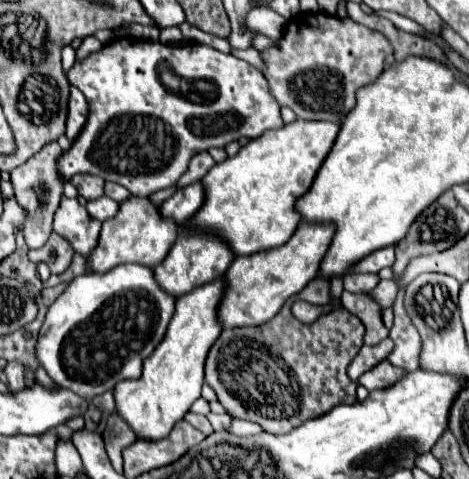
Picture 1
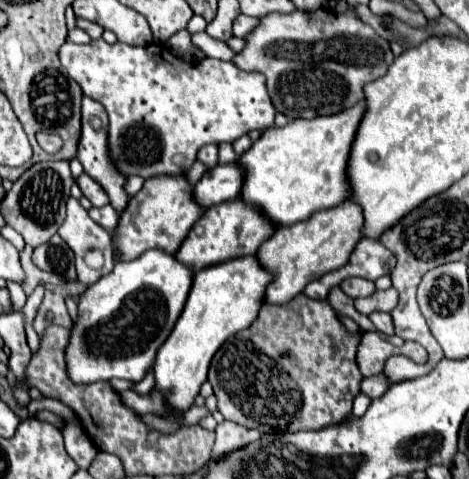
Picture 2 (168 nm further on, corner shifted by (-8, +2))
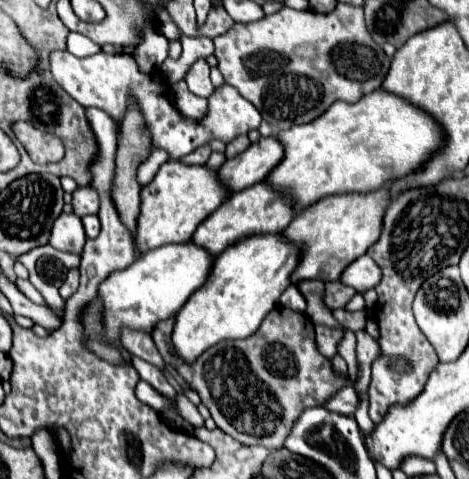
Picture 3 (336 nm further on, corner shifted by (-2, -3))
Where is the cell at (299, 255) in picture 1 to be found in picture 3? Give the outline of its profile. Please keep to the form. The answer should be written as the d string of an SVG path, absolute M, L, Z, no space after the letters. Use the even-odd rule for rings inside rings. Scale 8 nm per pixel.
M380 188L370 196L330 196L330 200L318 200L318 204L310 204L306 212L298 212L292 224L284 230L284 234L302 244L300 264L292 274L292 282L300 280L338 280L340 272L352 264L358 256L364 256L370 244L374 244L382 232L382 216L390 202L388 188Z

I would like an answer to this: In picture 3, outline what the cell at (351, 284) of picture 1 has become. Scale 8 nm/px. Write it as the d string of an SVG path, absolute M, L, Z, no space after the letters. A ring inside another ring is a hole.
M326 282L324 304L326 304L330 310L344 308L354 294L356 294L356 290L350 288L350 286L344 286L342 282Z

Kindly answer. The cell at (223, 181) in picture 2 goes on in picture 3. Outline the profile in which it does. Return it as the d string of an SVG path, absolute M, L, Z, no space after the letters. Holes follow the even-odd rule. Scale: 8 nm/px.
M272 134L250 144L236 158L226 160L218 174L222 176L222 182L236 192L264 180L266 172L270 172L278 160L282 160L282 144L278 144L278 136Z

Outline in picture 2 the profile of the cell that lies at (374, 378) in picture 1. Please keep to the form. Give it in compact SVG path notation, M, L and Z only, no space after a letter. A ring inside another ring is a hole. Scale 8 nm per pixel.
M384 373L366 377L366 379L362 381L362 393L366 393L370 399L380 397L388 387L390 387L390 383L388 383L388 377L386 377Z

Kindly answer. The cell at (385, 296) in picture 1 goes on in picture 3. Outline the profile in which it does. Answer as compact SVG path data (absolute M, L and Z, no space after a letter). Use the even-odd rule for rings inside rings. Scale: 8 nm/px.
M334 310L334 318L338 320L338 324L342 324L342 328L346 330L352 330L352 332L358 332L364 328L366 324L366 312L364 310L358 310L358 312L346 312L346 310Z

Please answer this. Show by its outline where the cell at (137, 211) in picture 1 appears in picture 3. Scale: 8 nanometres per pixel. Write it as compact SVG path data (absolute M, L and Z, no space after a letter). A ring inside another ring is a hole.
M170 160L160 166L154 180L142 188L142 212L138 216L136 244L140 252L148 252L166 244L184 244L192 238L198 224L210 216L228 196L230 190L222 184L216 170L208 166L188 166Z

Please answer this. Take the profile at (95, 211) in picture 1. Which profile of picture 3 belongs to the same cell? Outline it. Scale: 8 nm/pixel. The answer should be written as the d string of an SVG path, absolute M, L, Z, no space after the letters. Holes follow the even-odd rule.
M84 216L82 224L84 224L84 232L86 232L88 238L96 238L98 236L98 232L100 232L98 216Z

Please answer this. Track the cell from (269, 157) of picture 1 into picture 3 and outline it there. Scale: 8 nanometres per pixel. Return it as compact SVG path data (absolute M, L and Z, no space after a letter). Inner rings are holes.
M374 90L356 104L332 104L318 120L292 126L278 134L284 144L284 160L268 174L268 182L294 196L294 210L318 202L330 194L372 192L398 178L424 168L424 164L444 146L444 128L426 112L402 96Z

